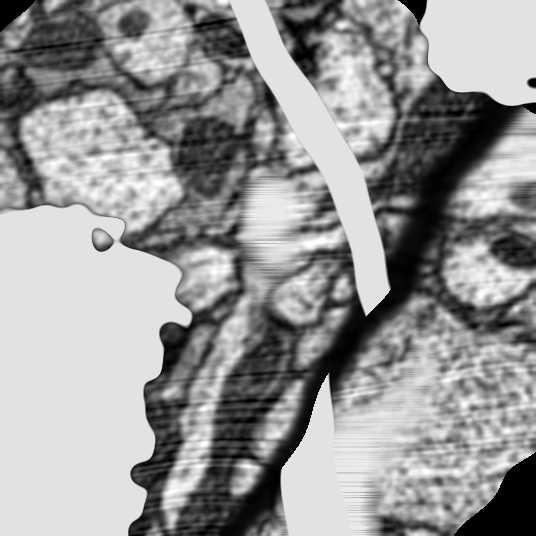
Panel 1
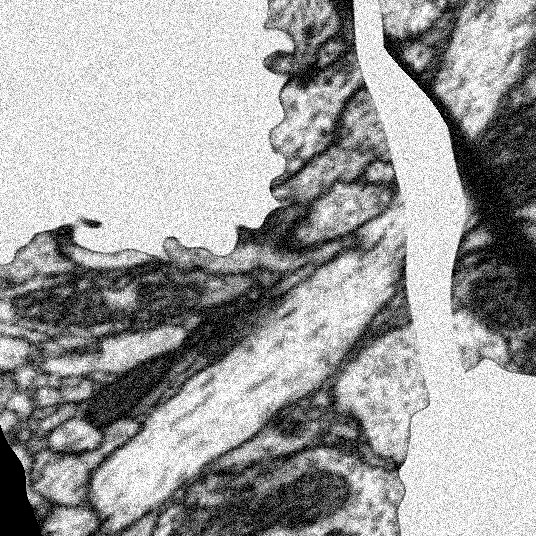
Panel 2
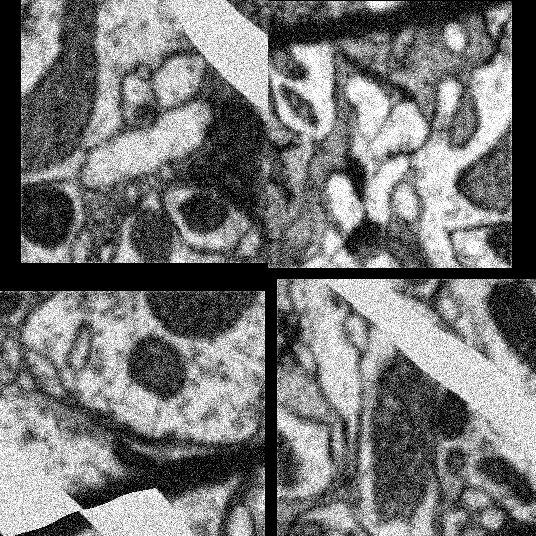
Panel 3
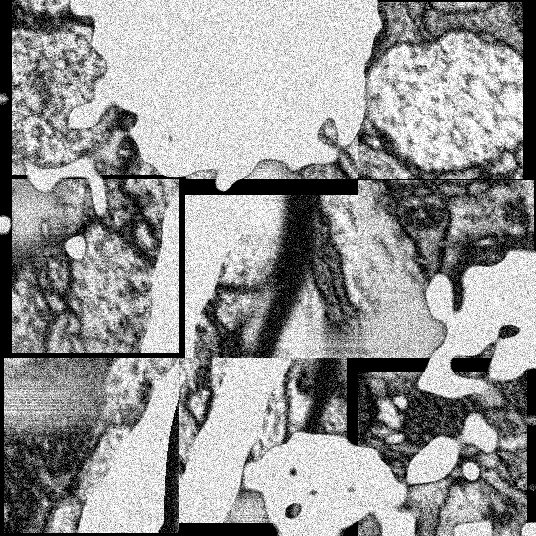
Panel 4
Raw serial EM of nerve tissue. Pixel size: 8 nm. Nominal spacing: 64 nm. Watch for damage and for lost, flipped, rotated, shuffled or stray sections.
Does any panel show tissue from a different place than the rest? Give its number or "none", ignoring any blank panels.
3

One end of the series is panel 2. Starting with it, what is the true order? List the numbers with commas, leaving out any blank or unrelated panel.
2, 1, 4

